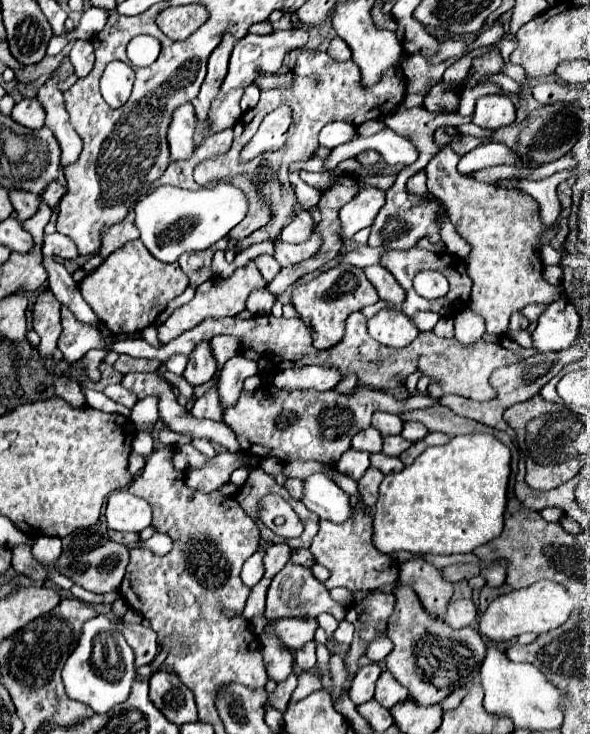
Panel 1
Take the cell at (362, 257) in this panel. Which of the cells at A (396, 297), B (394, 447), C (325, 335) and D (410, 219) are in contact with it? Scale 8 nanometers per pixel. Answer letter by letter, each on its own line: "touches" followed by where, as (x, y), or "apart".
A: touches (371, 264)
B: apart
C: touches (351, 266)
D: touches (374, 246)

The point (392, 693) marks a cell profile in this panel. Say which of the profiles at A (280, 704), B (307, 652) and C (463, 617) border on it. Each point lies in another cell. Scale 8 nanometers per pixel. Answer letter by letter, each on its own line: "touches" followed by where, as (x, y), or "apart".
A: apart
B: apart
C: apart

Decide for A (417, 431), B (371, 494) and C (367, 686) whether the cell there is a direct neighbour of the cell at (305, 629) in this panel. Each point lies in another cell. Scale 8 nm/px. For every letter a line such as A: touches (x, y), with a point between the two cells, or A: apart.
A: apart
B: apart
C: apart

